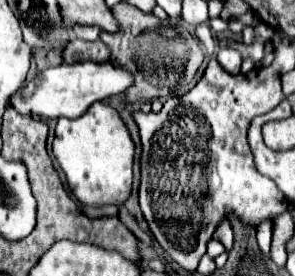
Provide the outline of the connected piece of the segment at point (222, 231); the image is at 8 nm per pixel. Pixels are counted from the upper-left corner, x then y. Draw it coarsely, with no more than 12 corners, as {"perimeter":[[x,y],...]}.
{"perimeter":[[226,219],[218,223],[214,239],[224,243],[230,251],[234,237],[232,227]]}

